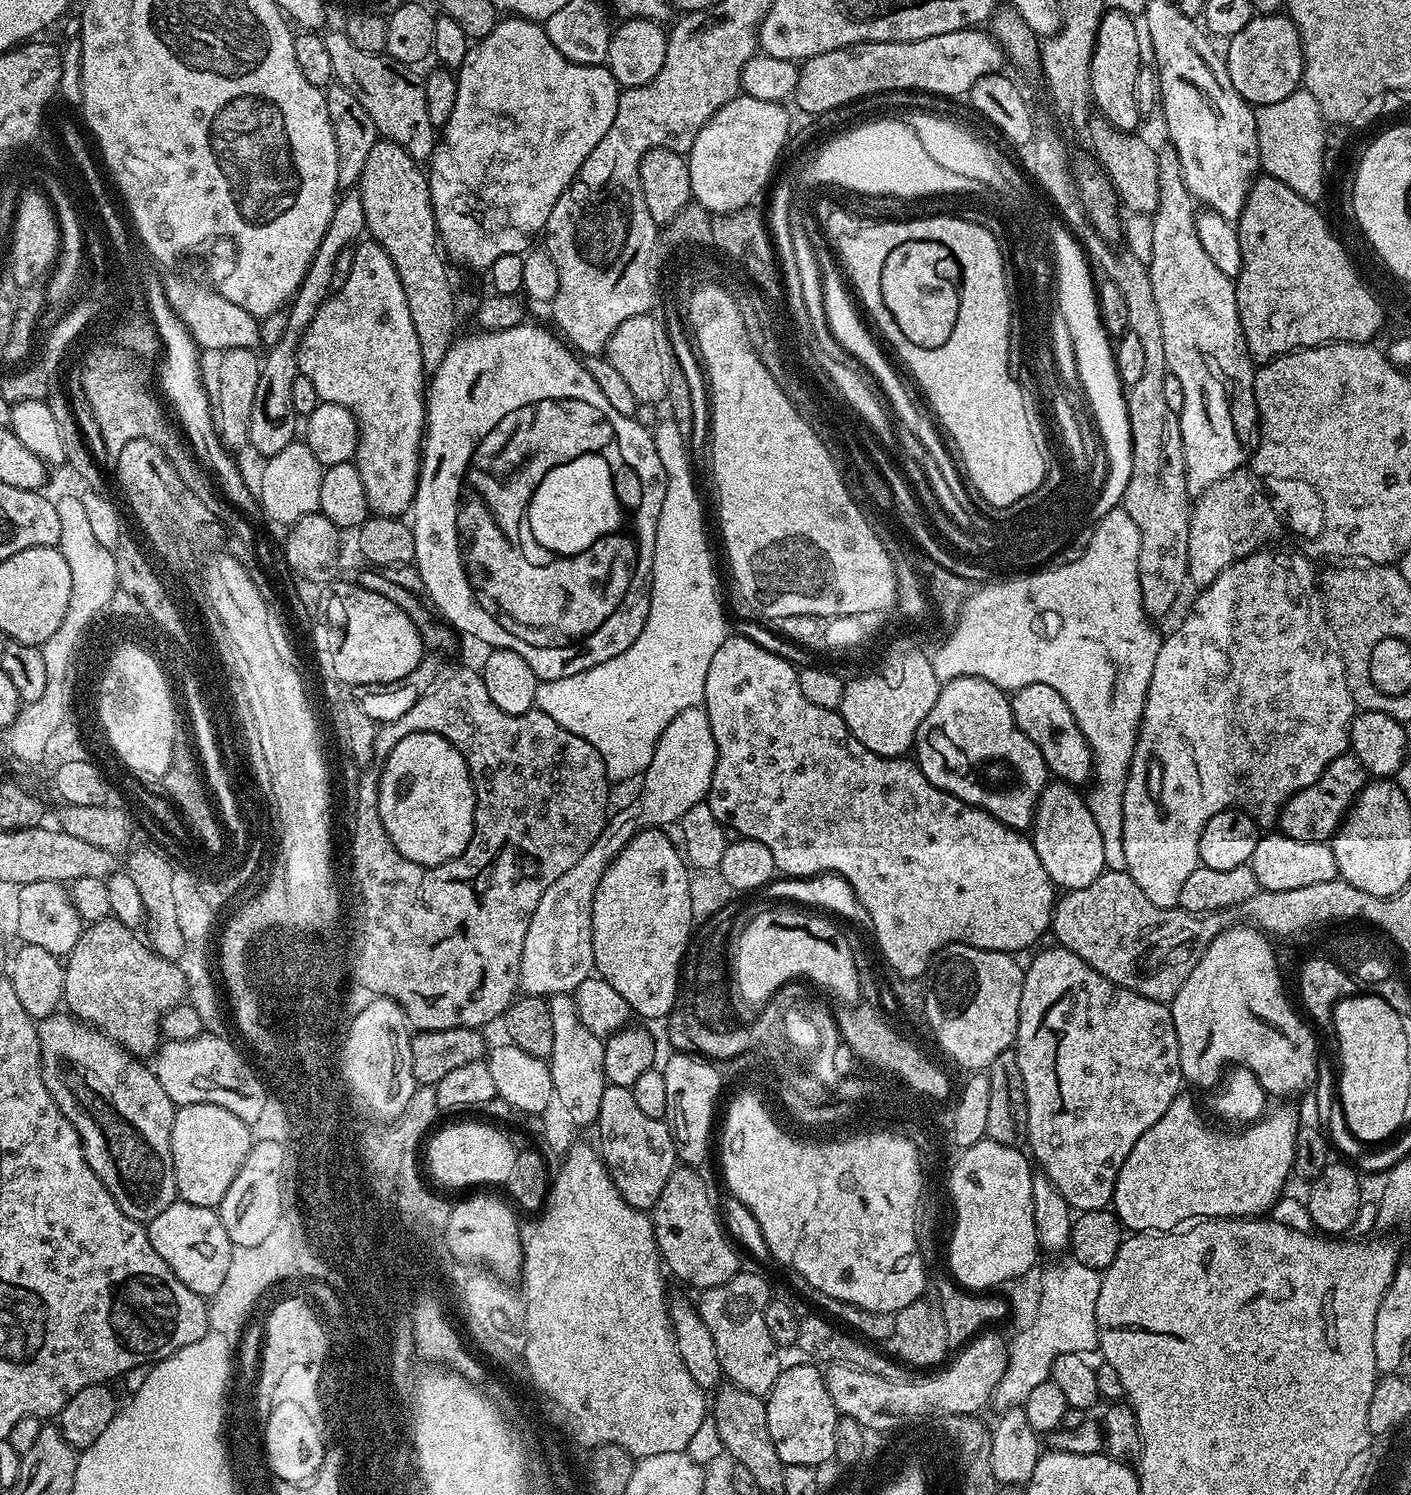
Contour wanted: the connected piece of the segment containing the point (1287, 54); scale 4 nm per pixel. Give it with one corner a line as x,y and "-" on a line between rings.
1256,14
1238,34
1227,41
1228,52
1223,53
1234,90
1247,104
1259,106
1282,102
1301,87
1304,78
1304,55
1300,31
1287,14

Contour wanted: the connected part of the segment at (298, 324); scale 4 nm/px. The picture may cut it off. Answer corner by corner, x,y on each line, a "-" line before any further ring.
344,190
339,193
334,214
330,218
330,226
326,226
326,234
322,234
322,242
298,286
292,295
286,311
289,321
281,341
273,348
267,349
260,365
258,378
258,394
254,394
254,411
250,414
250,438
248,443
251,451
261,452
267,458
278,454
278,450
286,450
298,436
298,417
294,406
290,406
290,389
294,386
294,378
298,374
296,366
296,347
300,344
300,335
314,320
314,314
327,302
334,288
332,275
338,258
345,250
365,235
366,210
362,210
362,198
359,191

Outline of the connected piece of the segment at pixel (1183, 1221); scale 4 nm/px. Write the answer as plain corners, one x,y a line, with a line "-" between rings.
1187,1094
1176,1096
1174,1102
1170,1102
1166,1114
1162,1114
1162,1118
1158,1118
1158,1122
1154,1122
1154,1126
1150,1126
1150,1130
1146,1130
1146,1134
1142,1134
1142,1138
1138,1138
1138,1142
1134,1142
1134,1150
1130,1150
1126,1162
1122,1162
1122,1170
1118,1170
1111,1207
1114,1209
1120,1223
1124,1225
1129,1233
1139,1234
1141,1232
1171,1232
1187,1225
1189,1222
1199,1221
1201,1218
1205,1220
1227,1220
1229,1218
1263,1217
1285,1191
1284,1183
1287,1182
1288,1176
1290,1180
1290,1177
1293,1175
1294,1138
1296,1137
1296,1129
1298,1127
1295,1114
1287,1112
1284,1108
1278,1109
1269,1120
1268,1118
1269,1116
1241,1127
1239,1129
1241,1132
1215,1132
1214,1129
1207,1128
1204,1125
1204,1120
1200,1117
1200,1112
1196,1109
1195,1102

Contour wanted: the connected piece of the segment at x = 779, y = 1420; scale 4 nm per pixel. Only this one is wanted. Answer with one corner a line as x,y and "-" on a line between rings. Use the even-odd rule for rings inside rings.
803,1363
793,1368
785,1367
766,1397
770,1438
784,1465
821,1466
835,1457
834,1432
838,1413
824,1381
824,1372
815,1363

